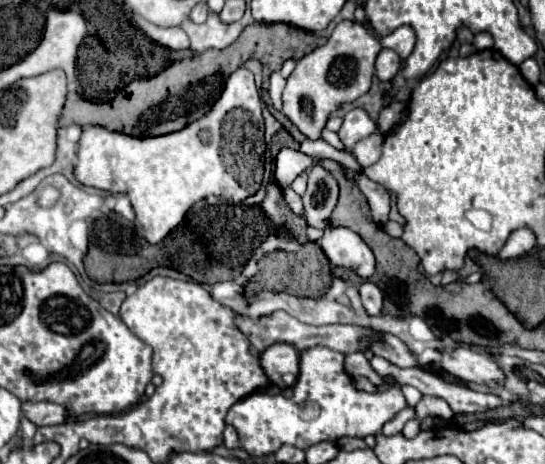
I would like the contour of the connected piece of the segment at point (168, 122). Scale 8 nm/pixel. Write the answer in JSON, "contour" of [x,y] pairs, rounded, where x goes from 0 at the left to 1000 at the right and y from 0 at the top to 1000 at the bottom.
{"contour":[[[499,50],[499,54],[455,54],[444,75],[437,80],[433,93],[422,101],[400,110],[385,106],[371,119],[360,119],[352,127],[334,127],[305,144],[297,157],[275,166],[275,170],[253,170],[242,175],[217,209],[202,222],[180,226],[169,218],[158,218],[143,209],[139,200],[125,200],[114,248],[106,269],[125,274],[125,269],[183,269],[194,274],[198,282],[228,287],[239,295],[290,295],[305,287],[319,287],[349,269],[352,261],[374,252],[396,213],[404,209],[422,157],[429,157],[437,144],[444,144],[455,127],[473,127],[484,144],[484,183],[481,183],[481,209],[488,209],[488,183],[492,166],[499,153],[514,153],[517,136],[525,127],[554,127],[580,101],[594,97],[598,80],[583,80],[569,67],[525,54],[525,50]]]}

